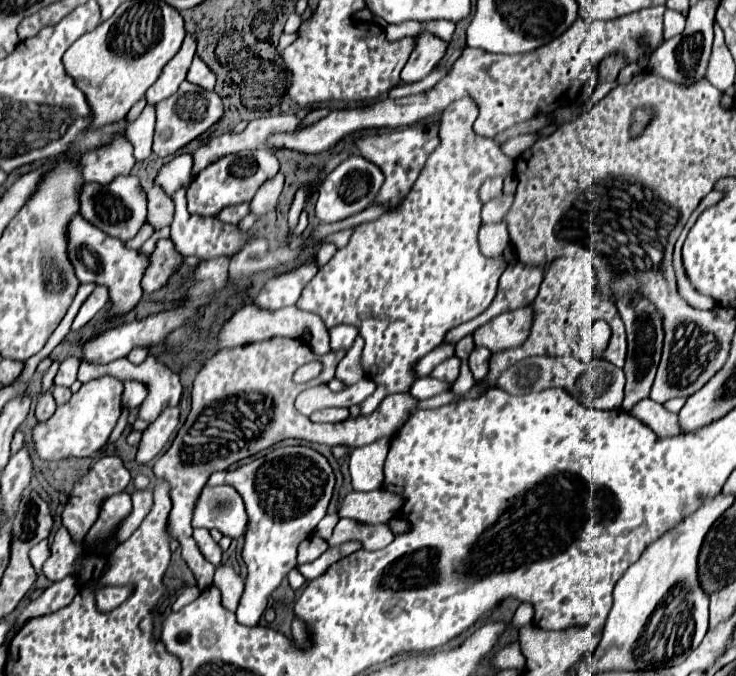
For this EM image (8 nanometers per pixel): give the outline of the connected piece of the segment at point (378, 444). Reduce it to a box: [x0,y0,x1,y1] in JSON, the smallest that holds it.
[349,438,391,492]

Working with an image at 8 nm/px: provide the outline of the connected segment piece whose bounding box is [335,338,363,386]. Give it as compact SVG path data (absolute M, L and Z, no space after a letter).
M355 340L353 346L347 350L345 358L339 362L337 366L337 376L341 382L345 382L347 386L359 382L363 378L363 372L361 372L361 348L363 348L363 340Z

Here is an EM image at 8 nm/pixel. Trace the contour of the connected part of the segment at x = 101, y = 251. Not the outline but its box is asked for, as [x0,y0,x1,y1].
[67,214,149,322]

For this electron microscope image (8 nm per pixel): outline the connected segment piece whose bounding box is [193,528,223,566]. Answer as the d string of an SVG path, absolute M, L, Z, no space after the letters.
M197 528L197 530L193 532L193 538L195 538L195 542L197 542L201 554L205 556L205 560L211 562L213 566L219 566L223 552L221 552L219 544L211 538L211 534L209 534L205 528Z

